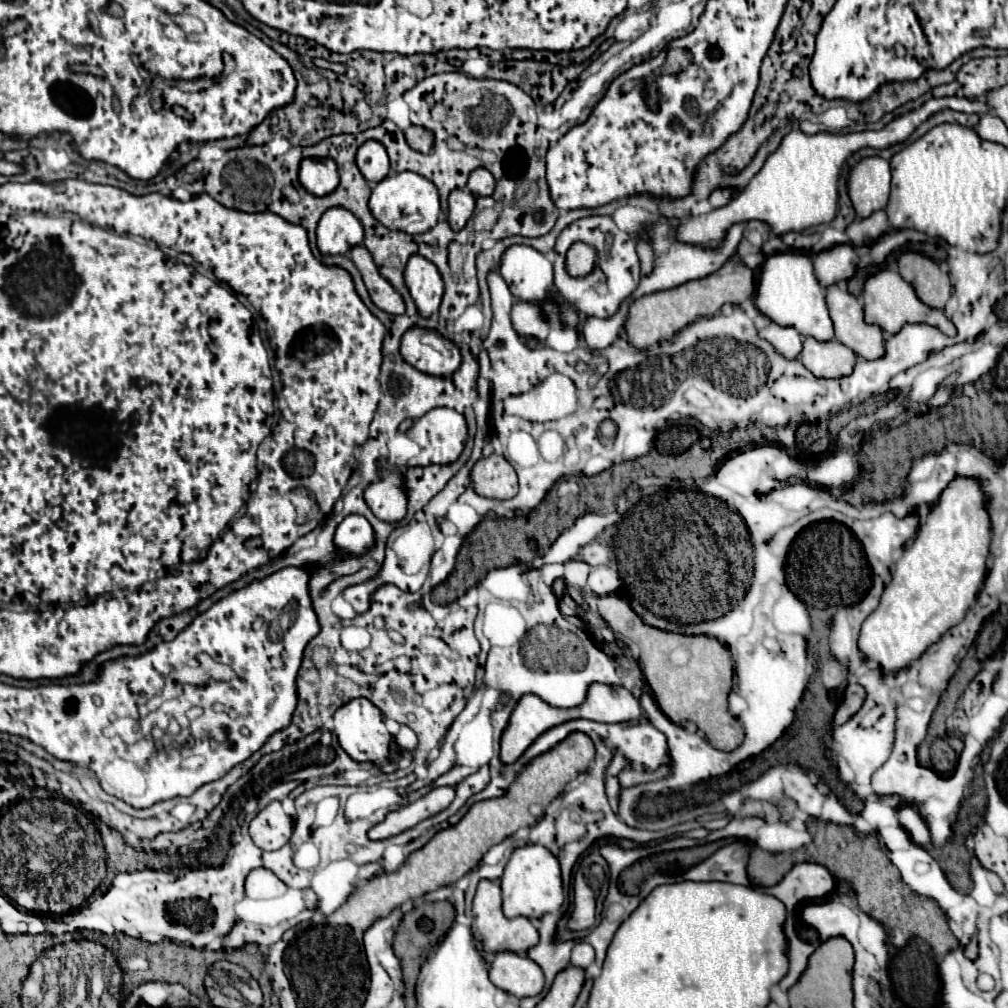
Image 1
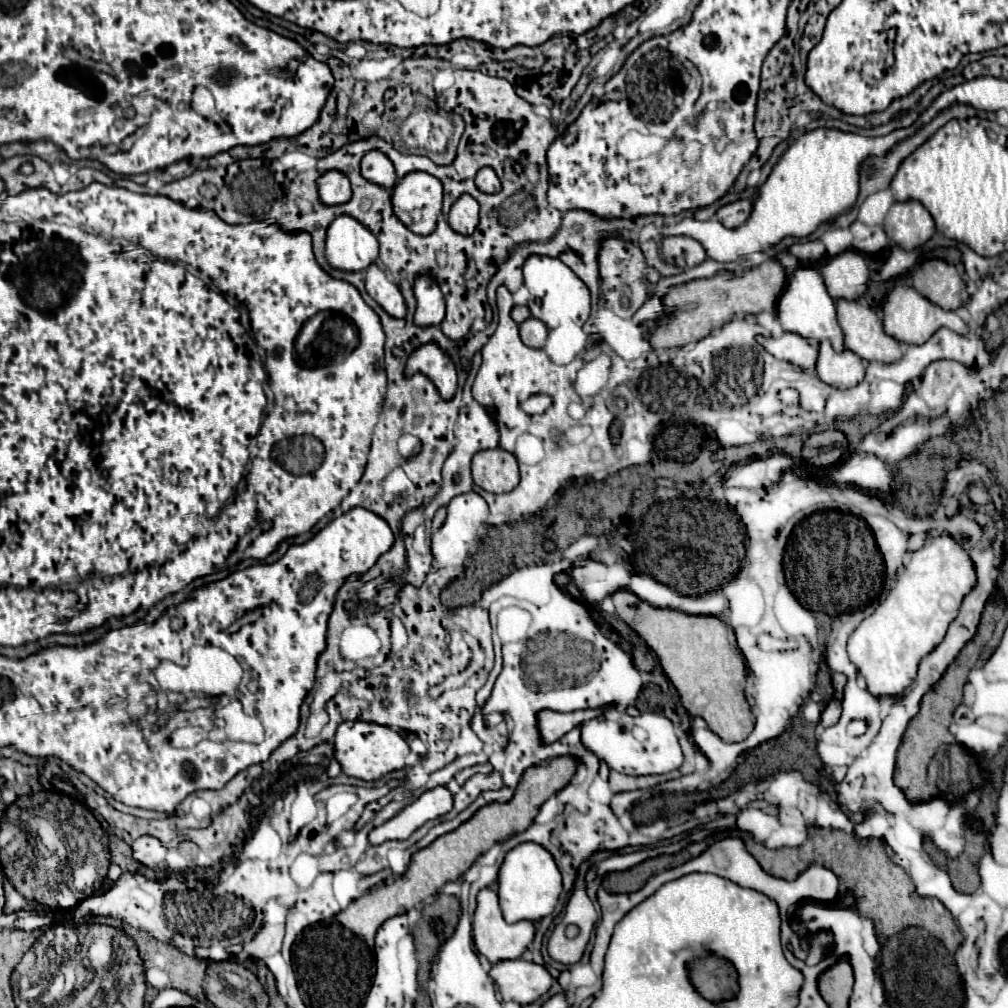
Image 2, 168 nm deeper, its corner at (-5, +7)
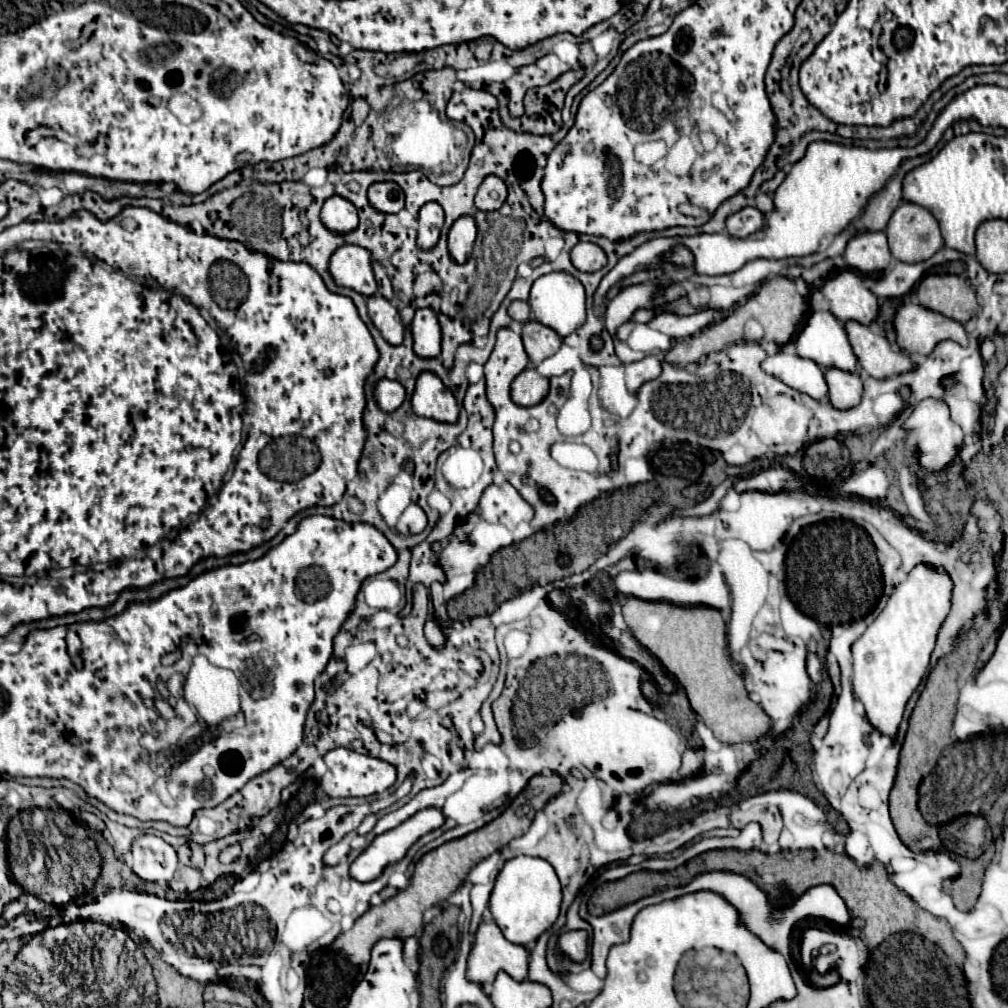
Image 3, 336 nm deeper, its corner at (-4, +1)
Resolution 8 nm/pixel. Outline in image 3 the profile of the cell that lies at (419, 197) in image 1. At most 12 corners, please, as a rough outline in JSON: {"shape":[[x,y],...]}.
{"shape":[[427,202],[419,210],[417,246],[437,244],[443,208]]}

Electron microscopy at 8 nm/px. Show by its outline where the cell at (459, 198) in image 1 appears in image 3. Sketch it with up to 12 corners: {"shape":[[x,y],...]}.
{"shape":[[461,216],[449,230],[449,252],[459,264],[471,256],[477,222]]}

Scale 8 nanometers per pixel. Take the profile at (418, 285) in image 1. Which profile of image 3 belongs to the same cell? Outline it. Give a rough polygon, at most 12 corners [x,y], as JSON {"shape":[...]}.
{"shape":[[433,308],[411,322],[417,356],[441,354],[441,326]]}

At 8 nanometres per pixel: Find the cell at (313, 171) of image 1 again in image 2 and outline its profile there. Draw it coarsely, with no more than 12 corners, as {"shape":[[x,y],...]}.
{"shape":[[338,170],[320,176],[320,202],[346,204],[352,198],[348,178]]}

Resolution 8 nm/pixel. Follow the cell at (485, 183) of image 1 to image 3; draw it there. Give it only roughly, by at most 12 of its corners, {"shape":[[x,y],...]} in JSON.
{"shape":[[487,176],[475,196],[479,210],[497,210],[507,198],[507,186]]}

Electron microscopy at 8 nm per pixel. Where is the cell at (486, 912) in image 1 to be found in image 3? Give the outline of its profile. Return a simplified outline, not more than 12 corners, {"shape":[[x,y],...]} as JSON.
{"shape":[[495,920],[481,922],[467,976],[491,984],[499,970],[527,978],[529,952],[505,940]]}

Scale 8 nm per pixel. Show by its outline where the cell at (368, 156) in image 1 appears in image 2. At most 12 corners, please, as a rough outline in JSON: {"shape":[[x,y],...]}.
{"shape":[[370,152],[362,158],[362,176],[394,190],[396,172],[386,156]]}

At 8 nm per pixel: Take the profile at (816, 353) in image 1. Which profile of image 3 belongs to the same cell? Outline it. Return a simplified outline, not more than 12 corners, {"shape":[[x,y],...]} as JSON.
{"shape":[[825,370],[829,400],[853,408],[863,394],[857,372]]}

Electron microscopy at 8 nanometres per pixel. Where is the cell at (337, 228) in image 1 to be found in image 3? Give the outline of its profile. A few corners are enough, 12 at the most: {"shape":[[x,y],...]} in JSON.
{"shape":[[339,246],[329,272],[339,286],[363,296],[377,292],[371,252]]}

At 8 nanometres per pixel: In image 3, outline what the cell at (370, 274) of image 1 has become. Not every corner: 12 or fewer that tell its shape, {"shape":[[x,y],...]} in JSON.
{"shape":[[381,294],[369,296],[369,316],[389,344],[403,342],[397,308]]}

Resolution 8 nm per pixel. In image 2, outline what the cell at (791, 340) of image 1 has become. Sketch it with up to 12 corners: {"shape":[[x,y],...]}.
{"shape":[[800,336],[760,338],[774,358],[816,372],[818,350]]}

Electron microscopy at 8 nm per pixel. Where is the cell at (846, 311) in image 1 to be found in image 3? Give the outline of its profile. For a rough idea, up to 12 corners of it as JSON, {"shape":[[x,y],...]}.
{"shape":[[849,320],[845,332],[861,368],[887,378],[913,368],[887,338]]}

